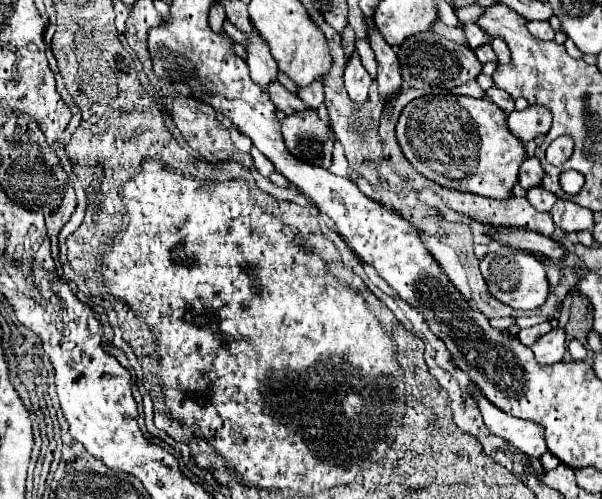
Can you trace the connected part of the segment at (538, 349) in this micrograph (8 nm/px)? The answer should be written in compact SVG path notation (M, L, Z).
M575 287L571 288L565 299L562 301L562 310L559 320L559 326L553 331L549 331L547 335L543 335L541 339L537 339L533 343L533 353L535 353L535 359L537 363L541 365L553 365L557 361L563 359L565 355L565 333L564 328L569 320L570 304L573 299Z

